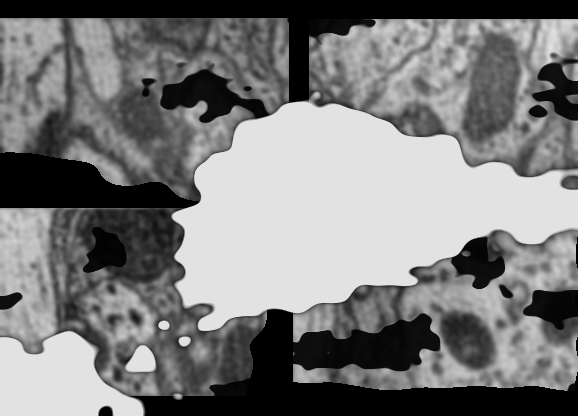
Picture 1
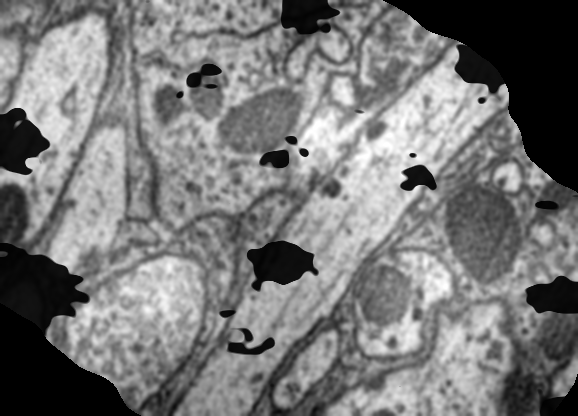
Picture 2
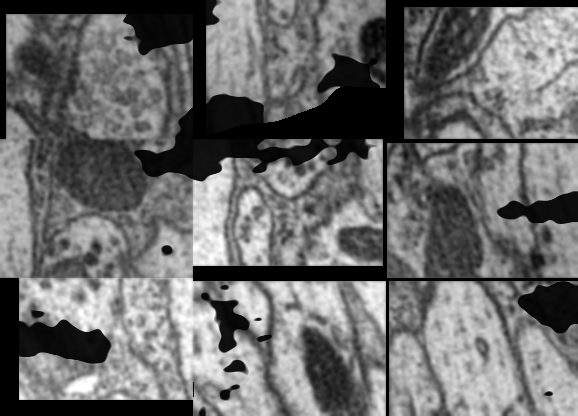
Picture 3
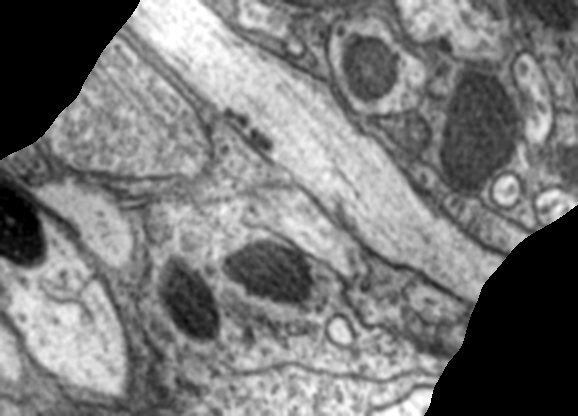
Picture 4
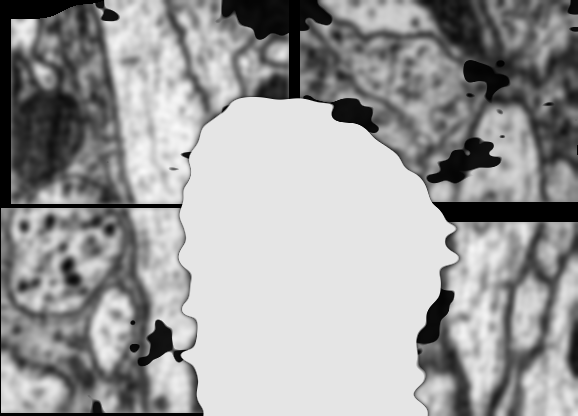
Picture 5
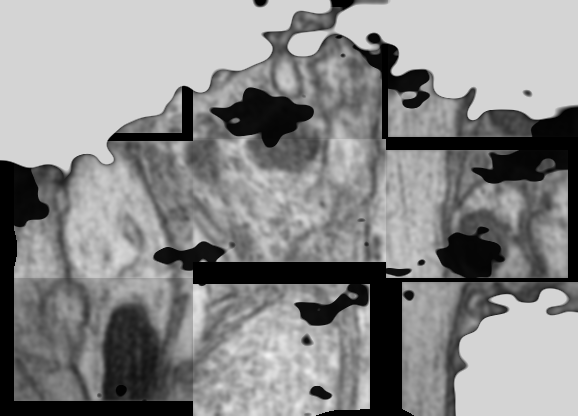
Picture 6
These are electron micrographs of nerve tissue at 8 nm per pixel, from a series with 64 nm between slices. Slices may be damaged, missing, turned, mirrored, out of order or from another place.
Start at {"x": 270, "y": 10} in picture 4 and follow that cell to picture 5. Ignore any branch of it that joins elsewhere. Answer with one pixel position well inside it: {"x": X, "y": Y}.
{"x": 109, "y": 329}

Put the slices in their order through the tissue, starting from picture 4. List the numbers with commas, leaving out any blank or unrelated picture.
4, 6, 2, 3, 1, 5

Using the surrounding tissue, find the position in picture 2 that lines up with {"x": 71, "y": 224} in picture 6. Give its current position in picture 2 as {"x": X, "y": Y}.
{"x": 28, "y": 78}

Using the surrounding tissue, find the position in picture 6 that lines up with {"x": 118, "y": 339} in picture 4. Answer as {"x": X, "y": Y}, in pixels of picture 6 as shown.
{"x": 138, "y": 190}

